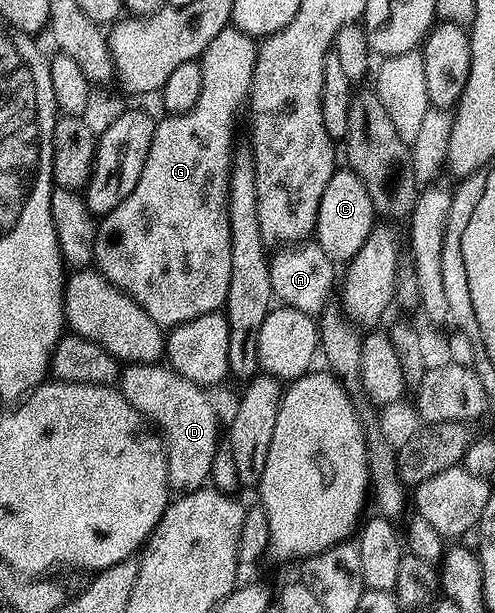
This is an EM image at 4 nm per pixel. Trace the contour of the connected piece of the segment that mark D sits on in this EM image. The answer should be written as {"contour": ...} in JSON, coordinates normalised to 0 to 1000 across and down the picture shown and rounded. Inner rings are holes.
{"contour":[[[269,592],[246,600],[236,635],[315,698],[325,700],[327,715],[337,732],[337,791],[347,803],[376,804],[398,801],[420,786],[418,773],[434,755],[434,734],[446,729],[446,690],[434,679],[434,664],[412,633],[400,631],[390,622],[366,615],[347,605],[343,597],[311,592]]]}

